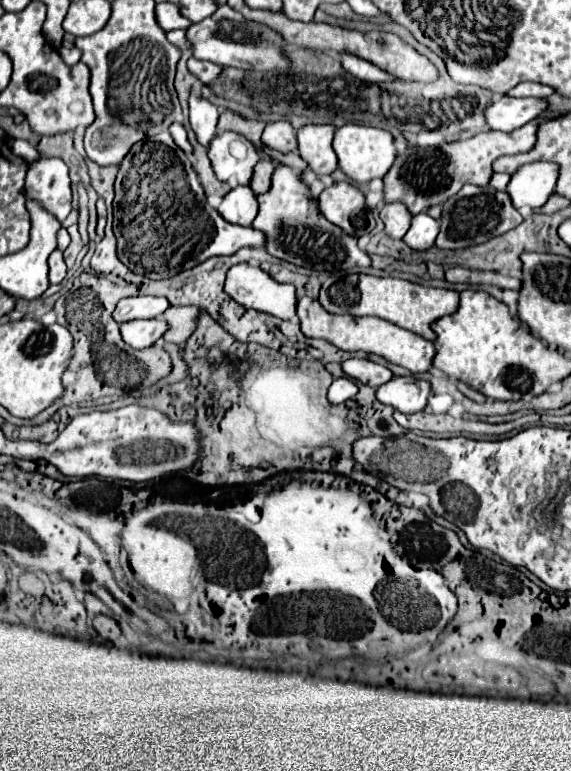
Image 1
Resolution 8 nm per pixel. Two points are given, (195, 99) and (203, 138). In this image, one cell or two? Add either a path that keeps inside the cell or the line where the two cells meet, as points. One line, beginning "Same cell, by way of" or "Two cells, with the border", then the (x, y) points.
Same cell, by way of (201, 119)

